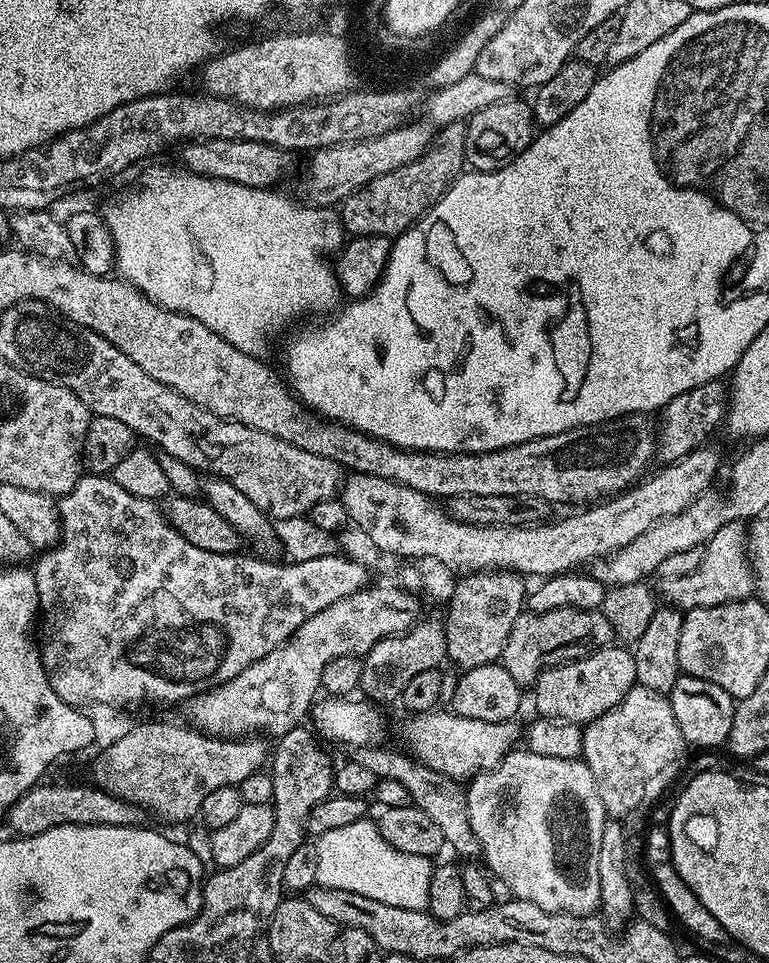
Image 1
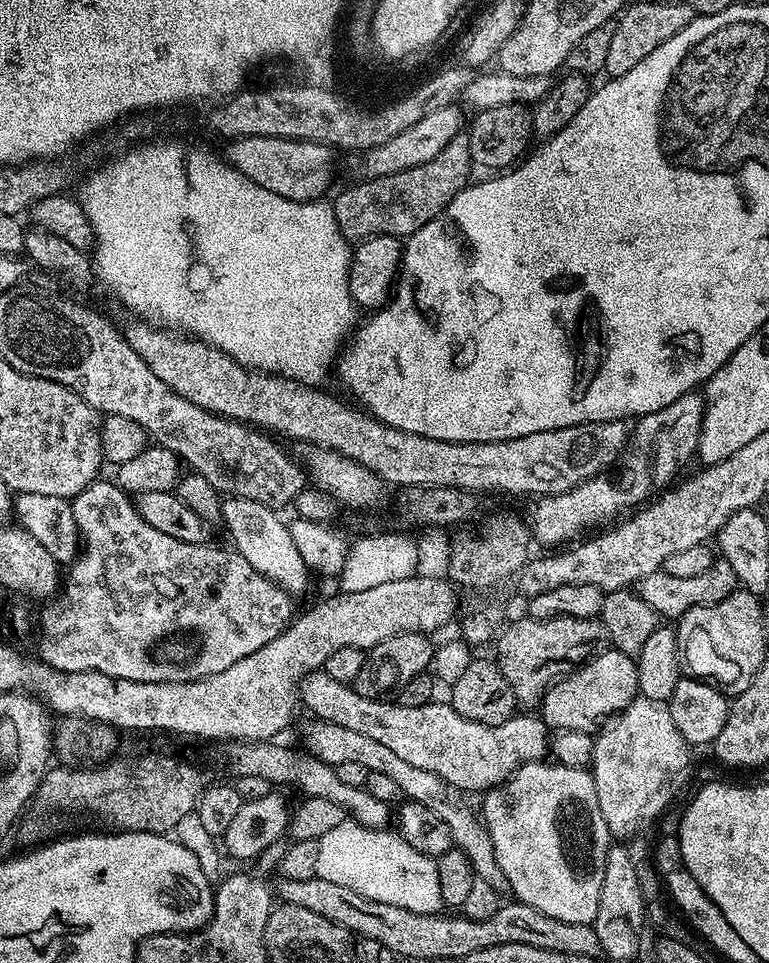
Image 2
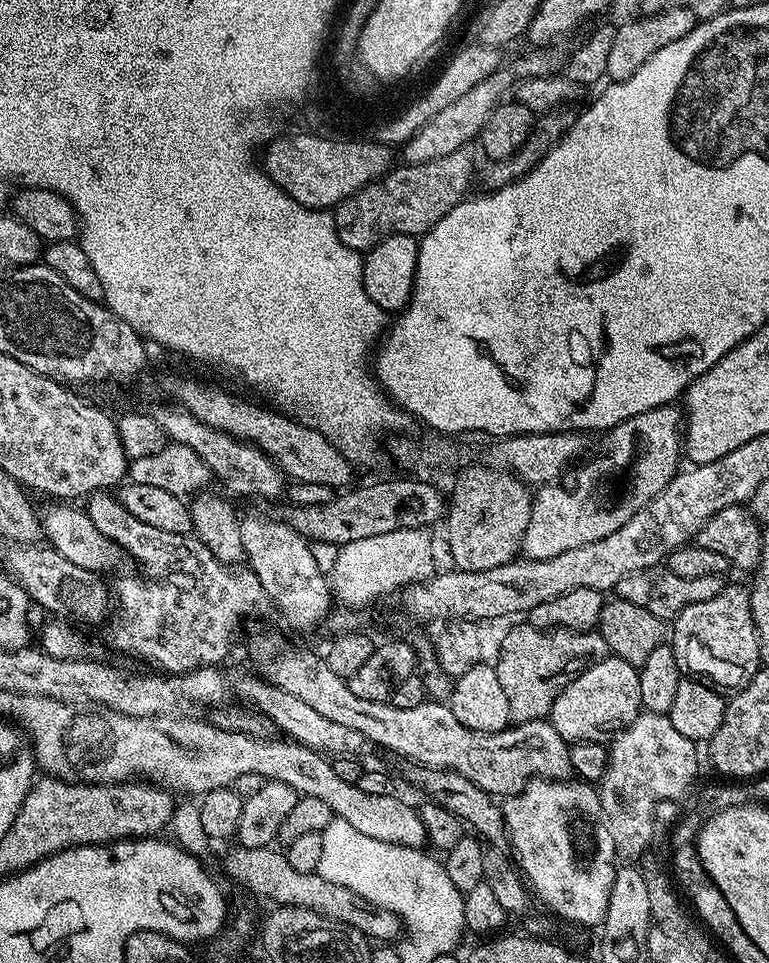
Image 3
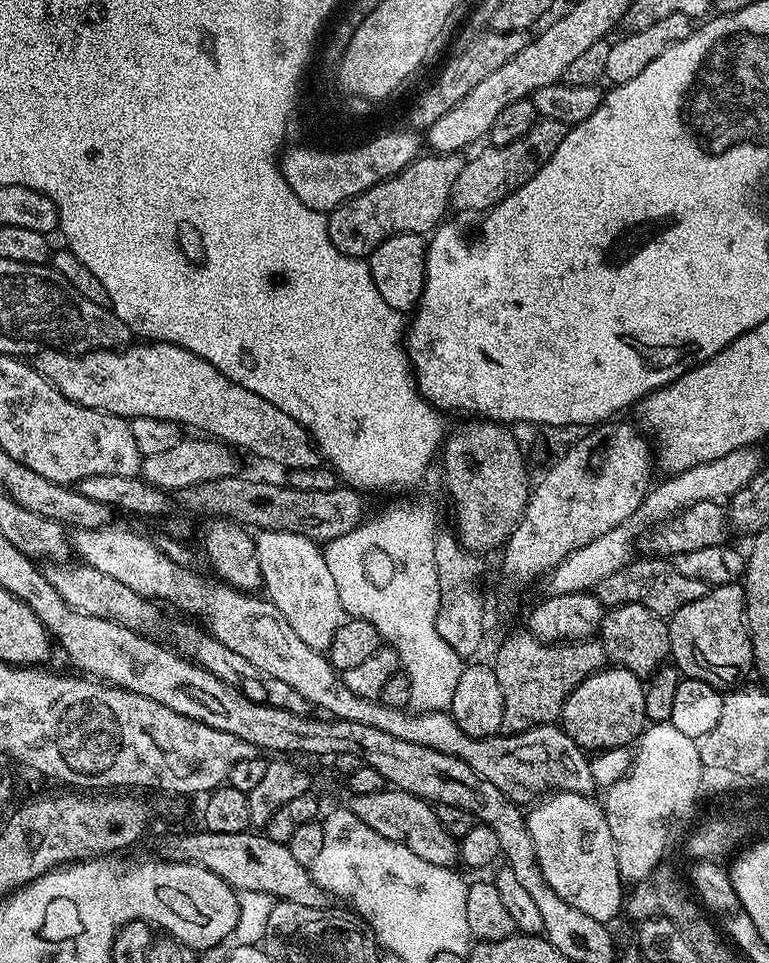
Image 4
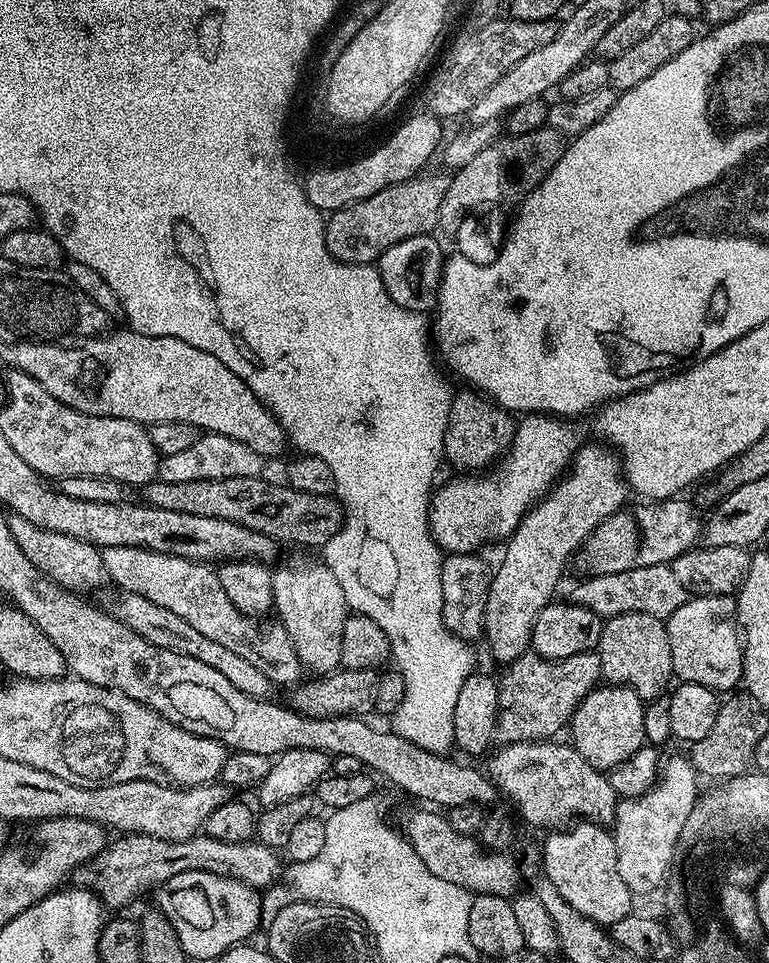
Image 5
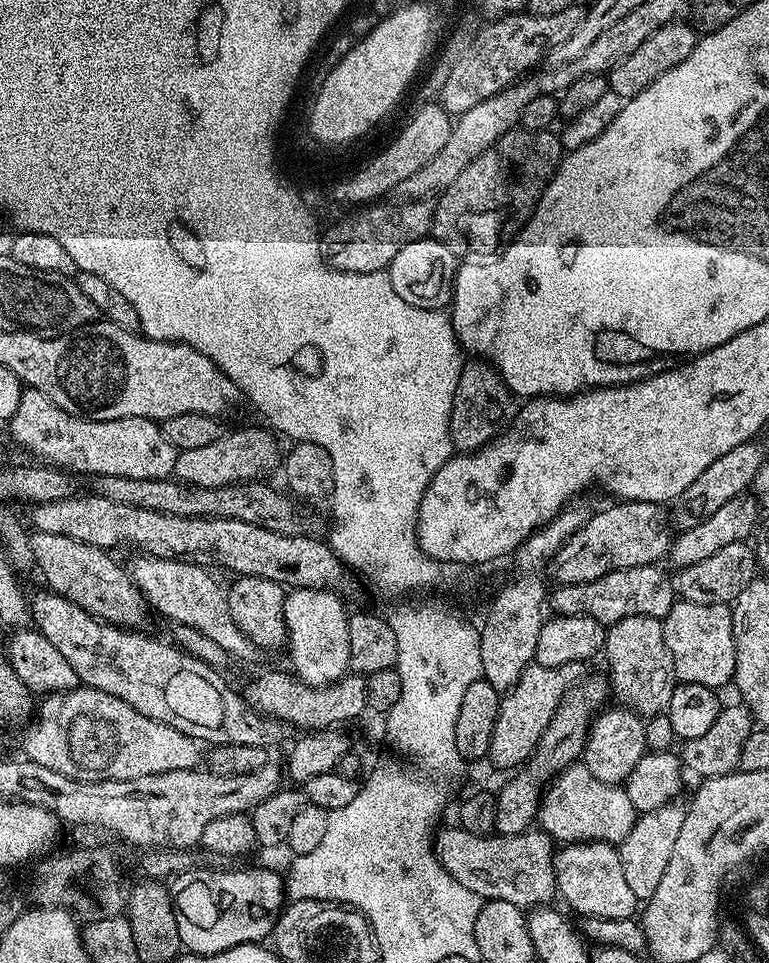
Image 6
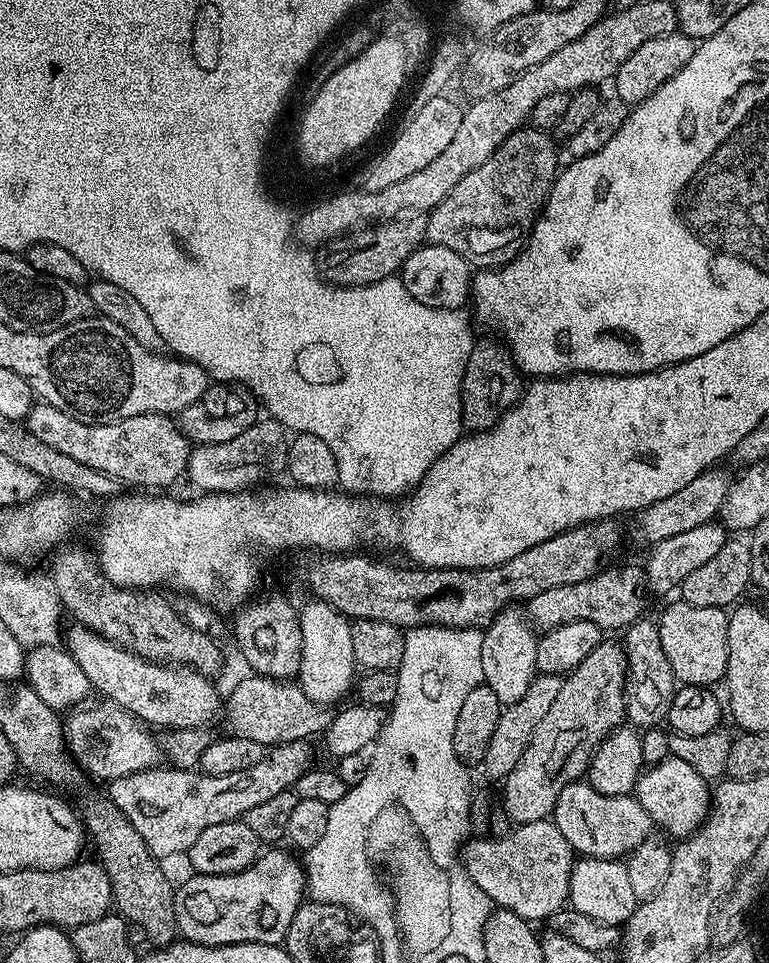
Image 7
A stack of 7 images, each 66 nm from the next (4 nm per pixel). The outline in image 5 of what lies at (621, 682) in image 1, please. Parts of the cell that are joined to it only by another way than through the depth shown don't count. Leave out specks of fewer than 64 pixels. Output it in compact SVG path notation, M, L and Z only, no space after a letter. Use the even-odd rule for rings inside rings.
M605 683L603 686L597 686L592 691L586 694L586 698L576 708L572 714L570 721L570 732L572 728L572 737L570 737L571 743L578 750L578 754L582 754L582 758L586 758L586 762L590 762L590 766L599 768L601 770L611 770L618 767L622 762L626 762L626 758L633 756L640 748L645 747L646 741L644 739L644 706L645 701L640 699L639 694L632 688L625 688L623 684L609 684Z

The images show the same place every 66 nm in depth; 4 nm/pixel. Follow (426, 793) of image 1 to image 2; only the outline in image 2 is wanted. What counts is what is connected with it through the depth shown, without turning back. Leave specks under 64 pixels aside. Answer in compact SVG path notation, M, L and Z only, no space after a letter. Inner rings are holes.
M309 719L309 724L304 728L304 744L311 755L317 756L322 762L333 766L342 762L359 762L361 766L366 766L366 770L386 774L398 782L401 793L411 803L426 806L446 826L450 826L450 838L453 845L461 848L470 862L473 873L482 882L490 882L494 890L503 893L508 888L506 874L502 874L502 866L498 866L498 858L494 854L494 842L490 834L484 829L484 821L474 809L468 805L469 797L460 791L458 786L446 782L446 778L438 778L438 774L430 774L430 770L421 770L418 766L410 766L410 762L405 762L398 758L387 746L382 746L382 742L374 742L374 738L366 738L366 734L357 734L355 730L346 730L346 726L330 724L326 720Z

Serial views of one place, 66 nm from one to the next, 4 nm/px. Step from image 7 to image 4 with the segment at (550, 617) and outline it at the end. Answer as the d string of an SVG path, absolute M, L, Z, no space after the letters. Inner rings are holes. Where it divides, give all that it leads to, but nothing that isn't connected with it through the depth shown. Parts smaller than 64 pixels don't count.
M652 558L656 560L633 559L622 570L610 574L610 578L602 578L602 582L594 589L601 604L608 608L617 608L619 604L641 604L654 614L671 618L682 606L694 602L707 594L709 585L698 582L694 578L686 578L686 574L678 574L675 563L668 558Z

